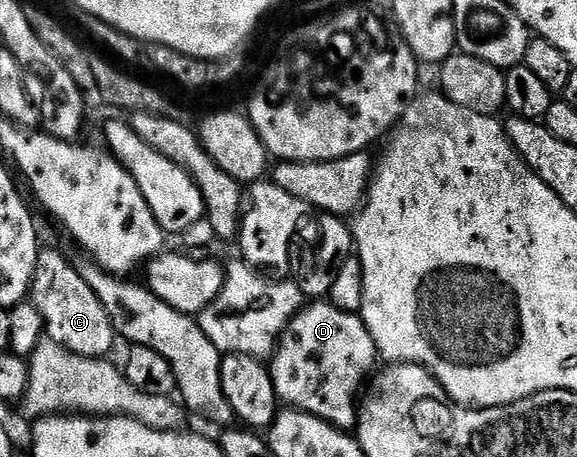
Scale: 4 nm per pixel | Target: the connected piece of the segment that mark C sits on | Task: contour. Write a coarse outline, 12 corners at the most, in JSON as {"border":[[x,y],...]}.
{"border":[[39,251],[28,300],[49,339],[106,358],[116,333],[64,253]]}

